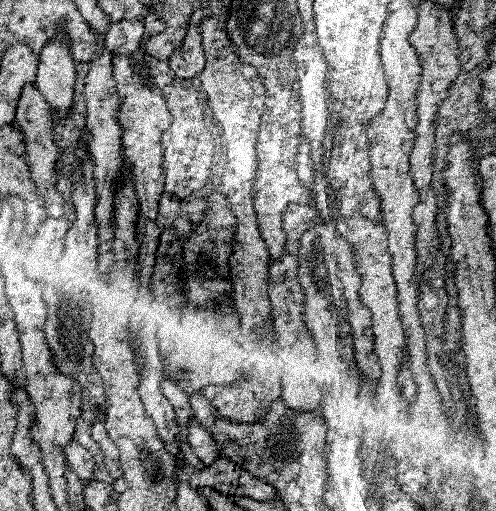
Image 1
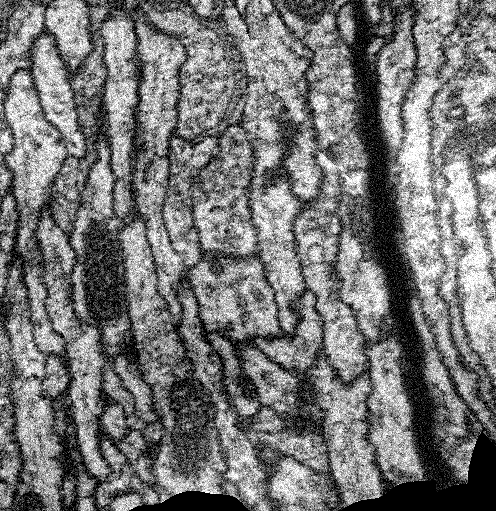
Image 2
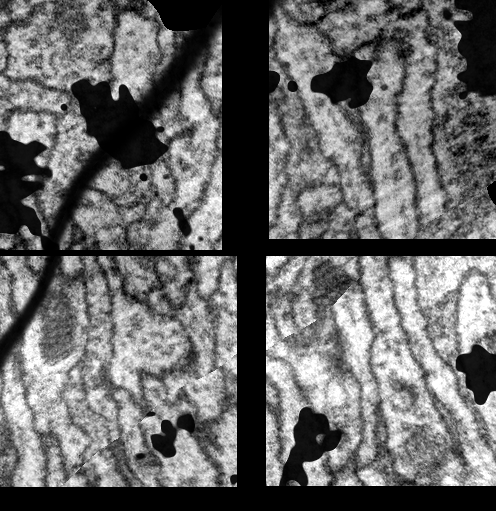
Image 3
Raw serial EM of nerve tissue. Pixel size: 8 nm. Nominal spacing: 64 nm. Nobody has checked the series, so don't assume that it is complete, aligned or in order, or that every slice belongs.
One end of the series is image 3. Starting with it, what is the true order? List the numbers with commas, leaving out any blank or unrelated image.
3, 2, 1

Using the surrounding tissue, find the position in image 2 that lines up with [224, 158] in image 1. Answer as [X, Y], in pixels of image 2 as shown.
[241, 94]

